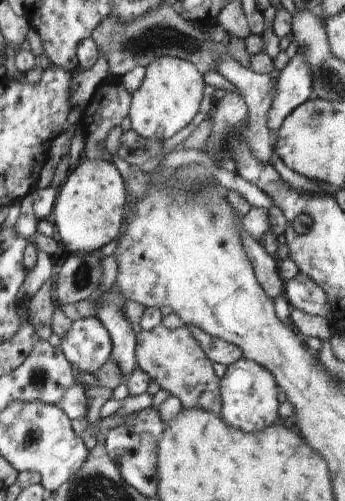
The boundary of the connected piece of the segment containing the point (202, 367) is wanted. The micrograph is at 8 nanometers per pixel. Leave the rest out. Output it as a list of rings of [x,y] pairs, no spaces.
[[[182,324],[173,328],[160,325],[153,330],[141,330],[137,334],[136,360],[138,368],[165,392],[179,398],[184,408],[199,408],[220,415],[220,379],[215,375],[213,363],[191,334],[189,327]]]

